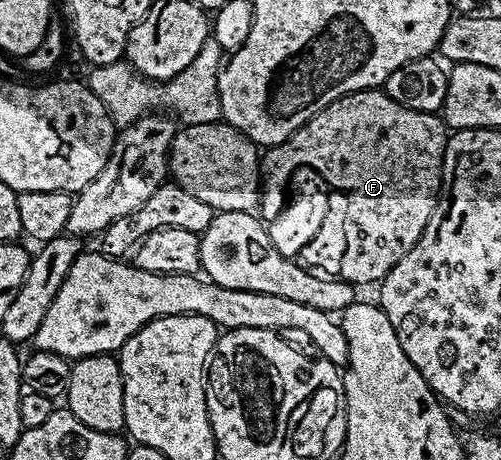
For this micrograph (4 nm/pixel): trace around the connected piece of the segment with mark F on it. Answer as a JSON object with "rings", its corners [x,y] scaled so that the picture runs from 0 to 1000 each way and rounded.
{"rings":[[[766,196],[711,198],[661,220],[661,228],[653,228],[629,254],[615,259],[579,302],[553,313],[551,320],[535,322],[527,330],[525,413],[517,424],[517,467],[533,487],[537,526],[581,565],[595,561],[593,546],[601,546],[603,559],[599,557],[599,561],[609,565],[629,561],[633,546],[649,546],[657,537],[657,554],[665,561],[667,576],[673,578],[671,596],[691,615],[719,620],[719,615],[747,613],[745,617],[750,617],[766,607],[772,591],[830,533],[868,454],[880,411],[880,361],[888,348],[890,309],[892,276],[878,248],[812,237],[804,228],[780,220],[780,211],[772,211]]]}

